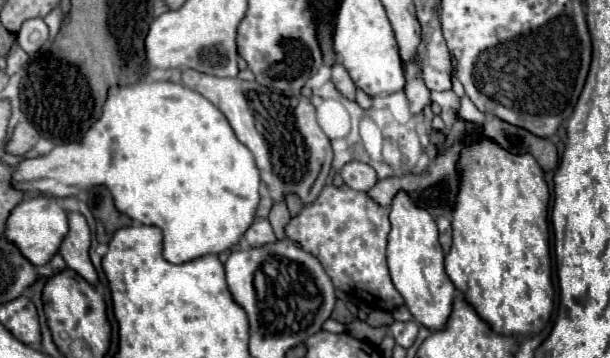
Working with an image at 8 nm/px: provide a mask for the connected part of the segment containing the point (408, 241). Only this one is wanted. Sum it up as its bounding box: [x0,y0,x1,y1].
[388,192,456,330]

